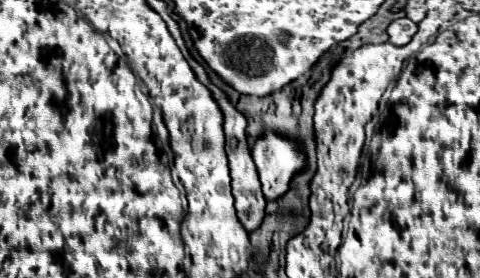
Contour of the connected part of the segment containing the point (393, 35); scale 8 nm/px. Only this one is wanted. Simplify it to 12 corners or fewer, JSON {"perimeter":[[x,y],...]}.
{"perimeter":[[397,18],[389,24],[389,42],[405,46],[417,32],[409,18]]}

